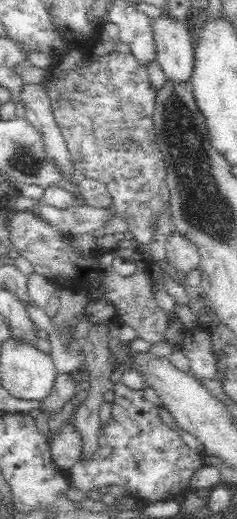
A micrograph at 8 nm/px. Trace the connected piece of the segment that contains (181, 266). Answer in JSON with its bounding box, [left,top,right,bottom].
[163,233,199,278]

